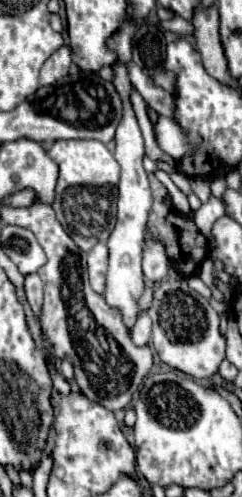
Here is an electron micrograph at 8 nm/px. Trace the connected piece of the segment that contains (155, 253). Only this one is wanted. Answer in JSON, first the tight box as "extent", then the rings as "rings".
{"extent":[143,236,169,282],"rings":[[[149,236],[145,238],[143,248],[143,274],[147,282],[161,282],[169,276],[169,258],[165,254],[165,248]]]}

